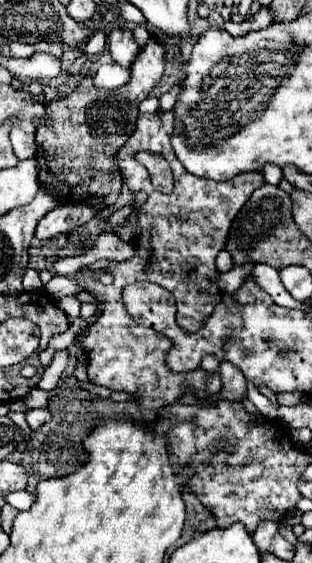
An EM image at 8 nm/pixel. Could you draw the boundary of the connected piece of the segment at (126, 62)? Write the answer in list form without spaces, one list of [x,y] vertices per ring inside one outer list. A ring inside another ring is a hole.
[[[113,28],[107,36],[107,48],[111,58],[121,66],[131,66],[139,54],[139,46],[133,40],[131,30],[127,28]]]

